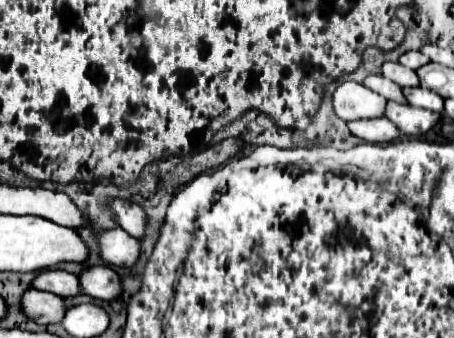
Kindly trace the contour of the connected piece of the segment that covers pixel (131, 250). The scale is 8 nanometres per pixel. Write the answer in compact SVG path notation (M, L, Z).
M123 229L93 231L93 237L99 245L99 257L115 267L129 267L139 257L139 241L129 237Z

